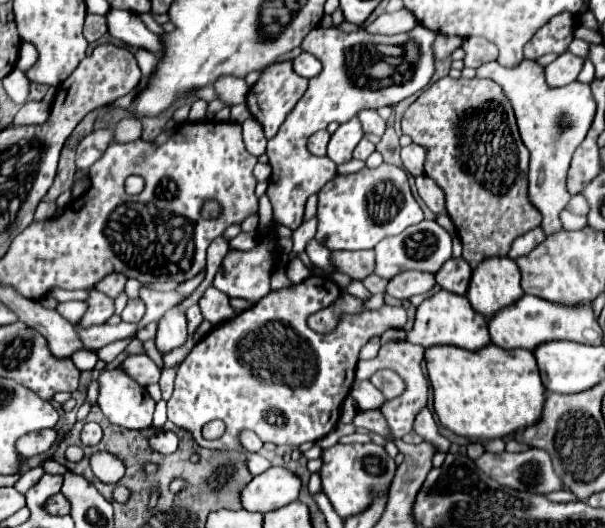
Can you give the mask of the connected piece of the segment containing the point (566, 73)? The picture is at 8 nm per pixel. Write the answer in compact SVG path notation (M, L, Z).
M562 53L556 61L552 61L546 67L546 81L550 87L562 87L566 83L572 83L578 73L582 71L582 57L576 57L572 53Z

